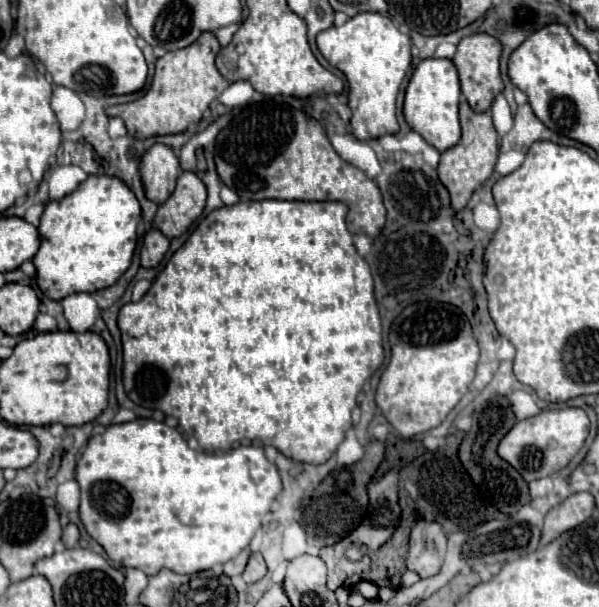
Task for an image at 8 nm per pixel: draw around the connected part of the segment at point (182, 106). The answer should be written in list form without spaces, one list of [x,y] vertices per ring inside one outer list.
[[[204,32],[194,44],[182,50],[166,52],[156,62],[156,74],[150,84],[150,90],[134,102],[106,108],[106,114],[122,118],[128,132],[138,140],[144,140],[150,136],[184,132],[190,124],[200,122],[204,110],[230,84],[226,78],[222,78],[222,74],[214,66],[218,52],[220,52],[220,44],[212,32]]]

